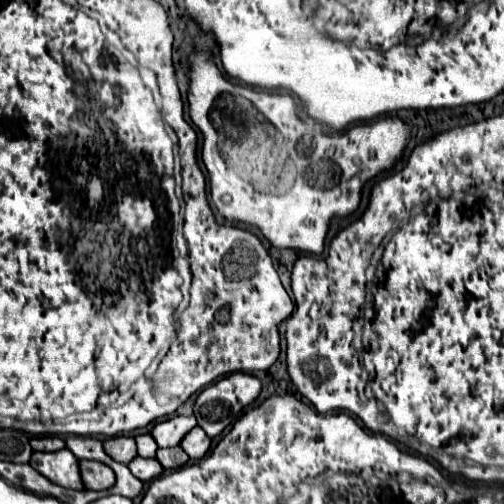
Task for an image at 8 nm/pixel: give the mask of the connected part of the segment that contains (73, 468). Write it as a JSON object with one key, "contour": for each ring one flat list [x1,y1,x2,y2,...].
{"contour":[[68,448,56,452,34,452,30,458,30,466,62,488,84,490,78,458]]}

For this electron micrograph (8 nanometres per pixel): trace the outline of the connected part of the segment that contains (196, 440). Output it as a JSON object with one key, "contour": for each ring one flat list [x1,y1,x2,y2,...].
{"contour":[[196,426,182,438,180,446,192,460,200,460,206,456,206,452,210,448,210,438,206,436,206,432,200,426]]}

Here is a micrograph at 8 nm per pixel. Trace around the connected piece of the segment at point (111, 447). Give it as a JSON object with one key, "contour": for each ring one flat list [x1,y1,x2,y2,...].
{"contour":[[116,436,104,440,104,452,122,464,128,464,132,458,136,458,136,444,130,436]]}

